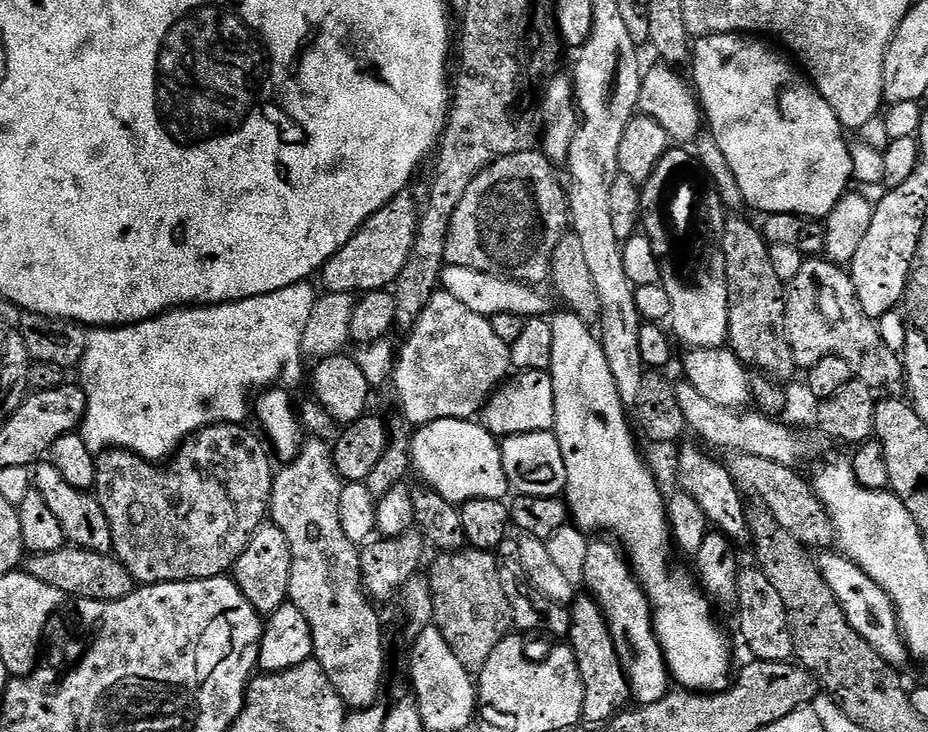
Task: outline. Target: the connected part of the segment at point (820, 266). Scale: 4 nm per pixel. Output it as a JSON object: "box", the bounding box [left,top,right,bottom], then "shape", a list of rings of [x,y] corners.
{"box":[785,257,904,390],"shape":[[[809,257],[795,278],[785,285],[787,338],[797,369],[809,370],[826,357],[842,357],[855,379],[873,390],[901,387],[904,363],[882,340],[879,325],[865,315],[851,275],[826,258]]]}

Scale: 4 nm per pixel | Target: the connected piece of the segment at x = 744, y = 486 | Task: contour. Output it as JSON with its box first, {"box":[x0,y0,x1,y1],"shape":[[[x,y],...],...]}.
{"box":[726,453,836,550],"shape":[[[731,453],[726,460],[728,472],[740,487],[745,497],[757,496],[765,504],[767,515],[773,516],[786,532],[794,534],[798,542],[809,549],[816,550],[828,546],[836,540],[836,527],[824,509],[824,503],[816,494],[816,489],[799,476],[796,468],[788,468],[785,464],[770,462],[766,458],[754,458],[754,454]]]}

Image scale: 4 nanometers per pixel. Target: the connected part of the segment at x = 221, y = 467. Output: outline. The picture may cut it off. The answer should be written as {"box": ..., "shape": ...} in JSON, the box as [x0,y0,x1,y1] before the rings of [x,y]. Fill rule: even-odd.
{"box":[94,424,273,585],"shape":[[[211,424],[209,428],[203,428],[195,436],[188,437],[163,466],[157,466],[151,460],[143,460],[141,456],[136,456],[132,452],[123,450],[109,450],[97,459],[94,495],[109,520],[113,536],[111,551],[116,559],[124,563],[126,570],[137,585],[169,584],[179,580],[205,580],[206,578],[214,578],[215,576],[231,573],[235,569],[238,558],[246,550],[246,546],[251,542],[253,534],[260,529],[261,524],[265,523],[272,504],[273,457],[266,447],[265,441],[259,435],[257,436],[244,424]]]}

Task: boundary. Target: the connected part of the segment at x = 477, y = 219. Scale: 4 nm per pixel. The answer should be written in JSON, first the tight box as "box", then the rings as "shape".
{"box":[446,149,570,286],"shape":[[[532,149],[507,155],[492,163],[466,190],[454,218],[450,222],[450,234],[446,238],[446,261],[454,266],[470,266],[486,274],[517,280],[523,284],[540,286],[551,274],[551,262],[558,244],[570,228],[568,194],[565,185],[560,185],[557,169],[543,151]]]}

